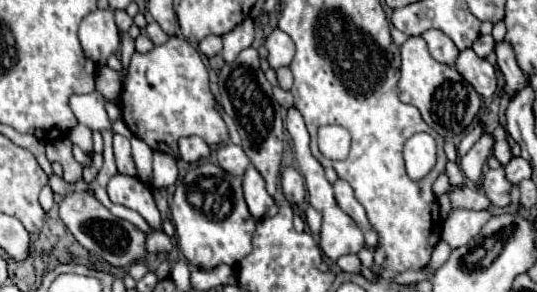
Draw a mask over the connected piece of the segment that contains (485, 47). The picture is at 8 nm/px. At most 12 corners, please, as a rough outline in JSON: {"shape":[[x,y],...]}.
{"shape":[[481,35],[473,43],[477,57],[487,57],[493,51],[493,37]]}

